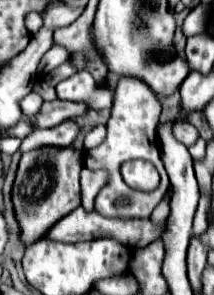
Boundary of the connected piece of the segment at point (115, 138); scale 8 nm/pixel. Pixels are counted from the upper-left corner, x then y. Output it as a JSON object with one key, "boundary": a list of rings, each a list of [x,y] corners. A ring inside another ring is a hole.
{"boundary":[[[132,77],[120,79],[120,83],[116,87],[114,105],[112,105],[112,117],[106,123],[108,135],[106,135],[102,145],[98,145],[94,149],[88,149],[84,153],[84,165],[88,169],[104,169],[104,171],[108,171],[108,183],[100,189],[100,193],[96,197],[96,205],[94,205],[96,213],[100,213],[104,217],[116,217],[116,219],[146,219],[146,217],[150,217],[154,207],[162,201],[164,193],[170,187],[170,181],[168,181],[168,175],[166,175],[166,169],[162,165],[160,151],[158,151],[158,133],[156,133],[156,129],[158,129],[160,109],[162,107],[158,103],[156,95],[148,89],[148,85],[144,85],[142,81],[132,81]],[[130,159],[150,161],[158,169],[160,185],[154,191],[148,191],[148,193],[136,191],[136,189],[132,189],[132,187],[128,187],[124,183],[124,179],[120,175],[120,165],[124,161],[130,161]],[[116,197],[128,197],[130,199],[128,209],[116,209],[114,207]]]}

